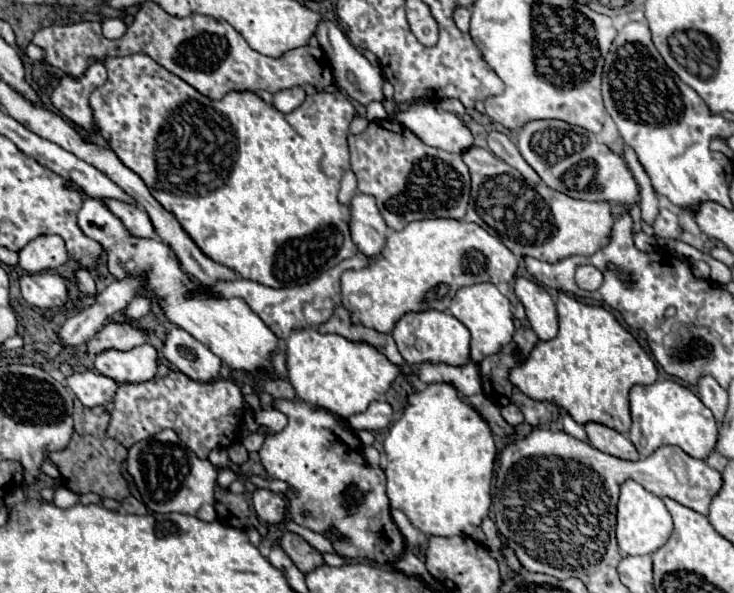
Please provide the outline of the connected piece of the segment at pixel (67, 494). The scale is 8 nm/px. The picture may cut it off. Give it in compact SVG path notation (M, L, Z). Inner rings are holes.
M60 489L60 491L56 491L56 495L54 495L54 505L56 505L56 507L62 507L62 509L72 507L72 505L76 505L78 501L80 501L78 495L72 493L70 489Z

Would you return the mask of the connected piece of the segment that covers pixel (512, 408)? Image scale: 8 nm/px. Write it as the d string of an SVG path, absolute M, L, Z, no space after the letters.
M506 405L506 407L500 409L500 413L502 413L502 417L504 417L510 425L520 425L520 423L524 421L524 415L520 413L520 409L518 409L516 405Z

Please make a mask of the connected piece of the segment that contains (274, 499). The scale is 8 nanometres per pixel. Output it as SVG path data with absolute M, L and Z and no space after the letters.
M256 489L252 493L252 505L260 517L260 521L268 525L280 525L286 519L288 513L288 503L284 495L274 493L270 489Z

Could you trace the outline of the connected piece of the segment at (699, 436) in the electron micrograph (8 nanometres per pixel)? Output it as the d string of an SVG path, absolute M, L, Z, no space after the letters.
M674 379L656 381L652 385L634 385L630 389L630 413L632 427L628 437L642 457L648 457L660 445L678 445L696 459L706 459L714 451L718 425L712 411L698 399L696 393Z

